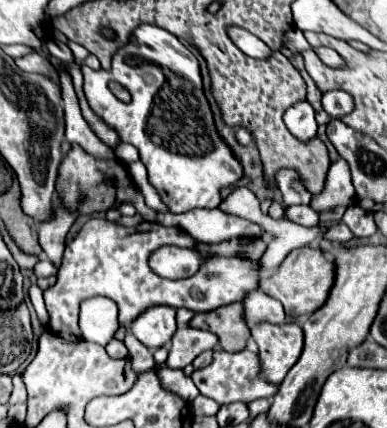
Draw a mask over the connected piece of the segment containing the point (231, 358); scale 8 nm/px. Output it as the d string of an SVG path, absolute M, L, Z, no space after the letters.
M249 340L247 348L241 352L225 352L221 348L213 350L213 360L209 366L193 370L191 374L193 384L199 388L199 392L207 398L213 398L217 404L231 404L231 402L251 402L257 398L271 398L277 392L275 384L269 384L259 374L259 356L257 346L253 340Z

